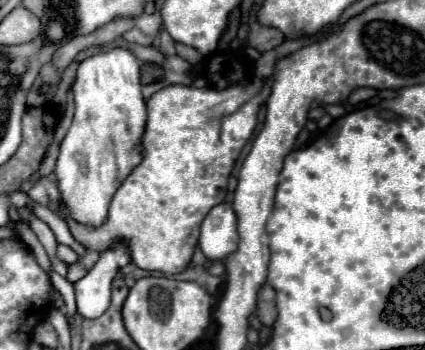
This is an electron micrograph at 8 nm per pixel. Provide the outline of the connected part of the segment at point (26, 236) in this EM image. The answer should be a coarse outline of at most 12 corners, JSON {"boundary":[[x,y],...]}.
{"boundary":[[16,223],[20,239],[34,251],[38,263],[50,273],[52,265],[36,233],[24,223]]}

